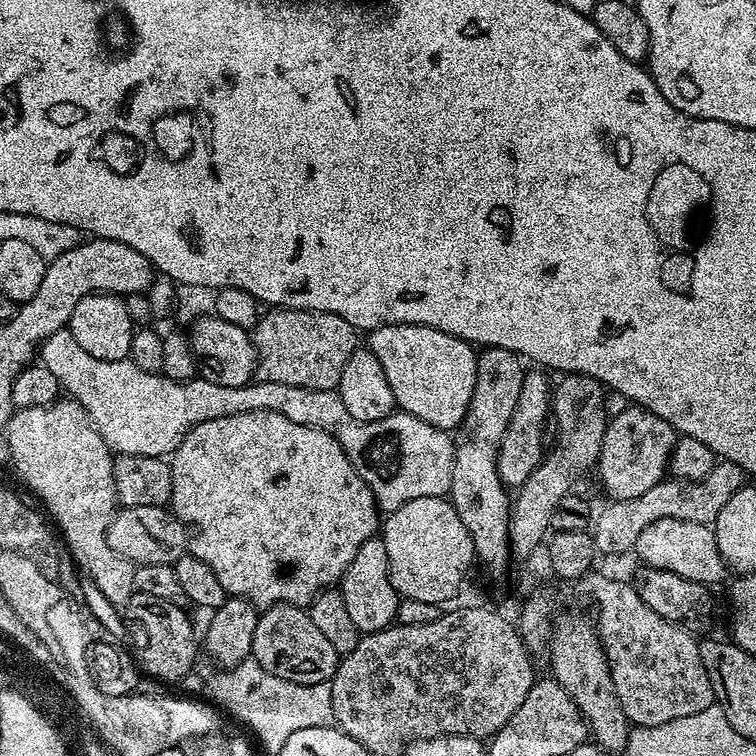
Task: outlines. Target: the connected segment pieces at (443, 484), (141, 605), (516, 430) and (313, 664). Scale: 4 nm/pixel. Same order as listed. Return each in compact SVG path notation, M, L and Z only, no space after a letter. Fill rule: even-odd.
M68 327L54 330L40 345L38 356L42 367L58 378L61 389L86 410L98 434L116 454L168 458L194 426L210 418L270 410L290 418L290 422L302 422L302 426L317 428L335 438L362 482L370 486L381 513L398 510L398 506L414 502L414 498L447 497L450 482L454 482L456 442L445 429L430 426L430 422L399 410L393 410L378 422L358 422L346 410L336 390L310 390L259 378L242 386L218 386L218 382L203 378L170 380L163 374L134 366L130 358L94 358L94 354L74 342L74 334Z
M138 591L133 592L130 602L123 608L124 624L136 647L135 659L150 675L160 680L180 680L195 666L198 632L192 629L192 620L188 614L185 609L174 606L174 602L166 602Z
M540 370L525 371L518 403L514 406L514 414L510 414L506 434L502 434L502 446L498 446L498 474L509 490L519 490L546 455L544 423L547 420L549 423L550 420L554 388L551 383L548 385L548 380L543 375L547 376Z
M276 604L257 615L251 659L256 660L262 670L274 674L274 678L286 678L286 682L295 684L327 684L336 673L340 658L341 653L330 646L305 609Z

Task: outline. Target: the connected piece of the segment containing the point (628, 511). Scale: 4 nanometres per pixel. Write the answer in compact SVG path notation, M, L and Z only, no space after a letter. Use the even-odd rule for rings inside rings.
M718 462L710 474L706 474L704 480L677 480L675 478L665 478L658 486L650 486L646 494L638 494L638 498L629 500L613 500L605 503L605 508L599 509L594 520L594 537L597 553L618 554L619 552L631 553L638 542L638 534L646 530L646 526L658 522L658 518L678 518L682 522L698 522L699 524L715 525L718 514L722 514L722 506L730 502L730 494L734 494L739 488L745 487L746 473L736 464Z

